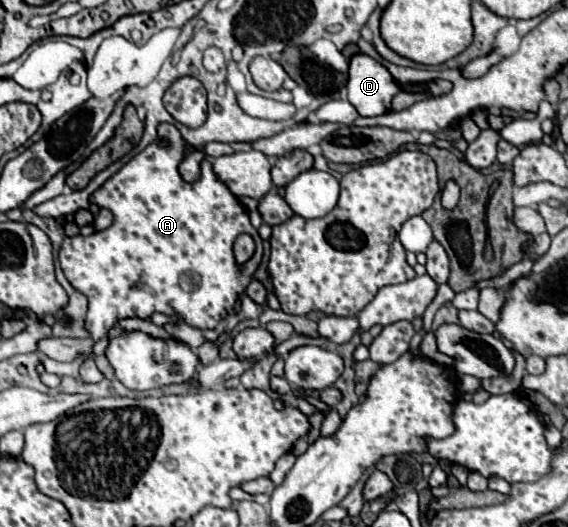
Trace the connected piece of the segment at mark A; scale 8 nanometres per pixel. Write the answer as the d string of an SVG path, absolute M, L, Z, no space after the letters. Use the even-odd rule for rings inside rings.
M161 123L161 125L157 127L157 135L159 135L159 139L163 139L163 137L169 139L169 143L171 143L169 149L159 147L157 141L153 141L153 143L147 145L139 155L135 155L127 165L123 165L113 177L109 177L109 179L91 195L91 199L89 199L89 201L93 201L95 205L105 207L105 209L109 209L109 211L113 213L113 217L115 217L113 225L107 227L105 231L93 233L93 235L89 235L89 237L83 237L83 235L65 237L65 241L63 241L63 245L61 245L61 251L59 251L59 263L61 263L61 269L63 269L65 277L69 279L69 283L71 283L77 291L81 291L83 295L87 295L87 299L89 299L89 311L87 311L87 317L85 317L85 329L87 329L87 333L93 337L93 341L99 341L101 337L105 337L107 331L119 321L119 317L143 317L143 319L147 319L153 311L159 311L159 313L165 313L165 315L177 315L177 317L185 319L187 325L197 327L197 329L213 329L221 319L225 319L229 313L233 313L237 299L245 293L247 285L251 283L251 279L253 279L253 275L255 275L255 271L259 269L261 259L263 259L263 239L259 237L257 229L251 225L249 215L247 215L245 207L239 203L239 199L233 197L233 193L229 193L229 189L225 189L225 185L221 185L221 181L217 181L217 175L213 173L211 161L209 161L209 159L201 161L201 179L199 179L199 181L195 181L195 183L185 183L185 181L181 179L177 167L179 167L179 163L185 159L187 141L185 141L183 135L179 133L179 129L177 129L175 125L171 125L171 123ZM241 233L251 235L253 241L255 241L255 245L257 245L257 249L255 249L255 255L251 257L251 261L249 261L247 265L237 267L237 265L233 263L233 251L231 251L231 247L233 247L233 241L235 241Z

